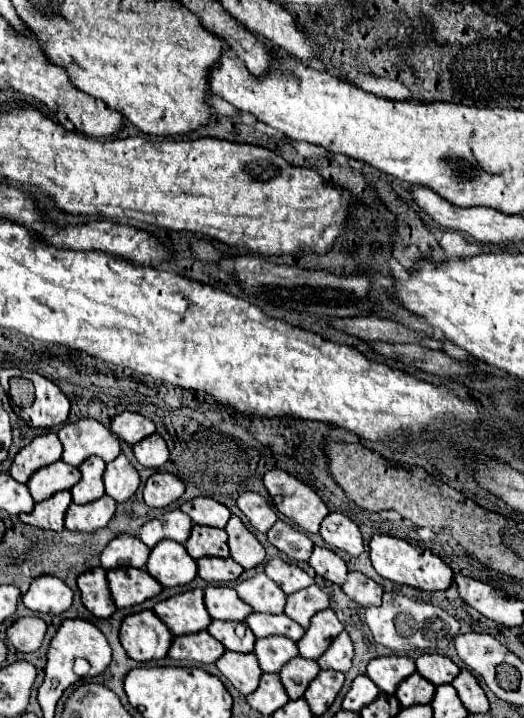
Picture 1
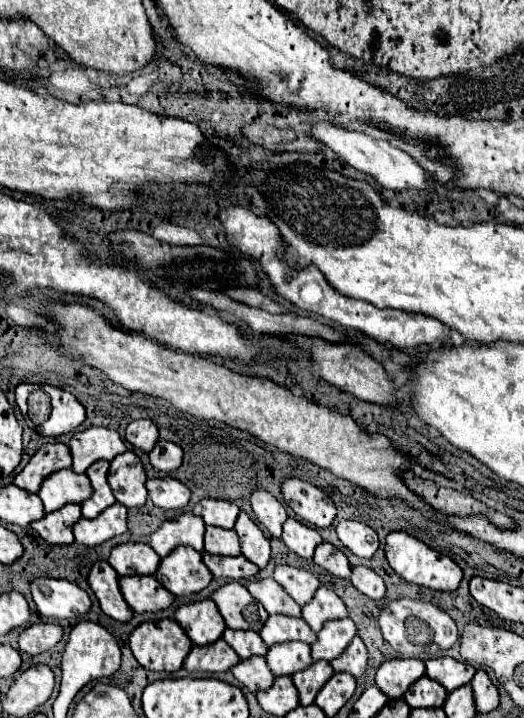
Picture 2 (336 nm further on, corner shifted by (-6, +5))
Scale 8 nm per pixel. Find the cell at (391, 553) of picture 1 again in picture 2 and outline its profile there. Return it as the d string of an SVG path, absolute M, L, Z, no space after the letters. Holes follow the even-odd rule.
M391 532L387 536L387 544L385 544L385 556L391 564L391 568L407 582L411 584L419 584L425 588L433 588L433 590L445 590L445 592L453 592L457 590L459 582L463 580L463 572L461 568L445 554L431 550L429 546L425 546L421 540L405 534L405 532Z

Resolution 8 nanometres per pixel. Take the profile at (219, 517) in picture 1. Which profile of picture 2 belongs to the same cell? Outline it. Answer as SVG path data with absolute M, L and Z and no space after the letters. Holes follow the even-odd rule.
M205 498L193 508L193 514L201 516L205 520L205 524L219 526L219 528L233 528L235 520L239 516L239 508L227 500Z

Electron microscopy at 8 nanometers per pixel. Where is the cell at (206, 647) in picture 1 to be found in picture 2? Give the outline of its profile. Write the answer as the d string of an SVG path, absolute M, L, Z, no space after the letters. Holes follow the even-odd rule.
M221 638L207 646L193 646L189 656L185 658L183 668L187 672L227 672L239 660L241 658L235 654L235 650Z

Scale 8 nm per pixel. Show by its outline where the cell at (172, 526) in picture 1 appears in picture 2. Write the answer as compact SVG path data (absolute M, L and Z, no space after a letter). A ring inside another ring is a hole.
M185 512L175 520L163 522L161 528L151 534L151 548L161 558L169 556L181 544L203 552L203 534L205 534L203 518L197 518L195 514Z

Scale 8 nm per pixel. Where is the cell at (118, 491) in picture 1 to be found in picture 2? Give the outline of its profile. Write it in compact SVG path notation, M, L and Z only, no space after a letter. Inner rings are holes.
M131 450L119 454L111 462L107 480L119 504L127 508L137 508L145 504L147 500L145 468L143 468L143 462Z

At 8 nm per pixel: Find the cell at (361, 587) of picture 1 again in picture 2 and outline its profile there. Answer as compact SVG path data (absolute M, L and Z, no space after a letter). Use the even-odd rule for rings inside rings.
M355 566L351 574L351 584L371 600L383 600L385 598L385 582L377 572L373 572L367 566Z

